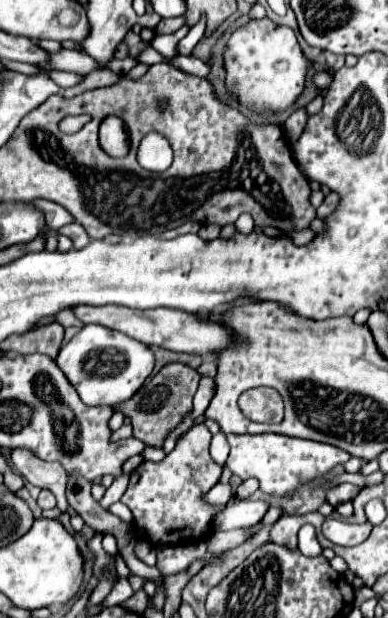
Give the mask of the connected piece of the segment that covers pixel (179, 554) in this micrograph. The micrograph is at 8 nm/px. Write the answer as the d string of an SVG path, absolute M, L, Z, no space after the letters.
M206 542L164 546L164 548L158 550L158 564L156 564L156 568L164 576L170 576L170 574L178 574L178 572L186 570L198 558L204 558L206 562L212 562L212 560L218 560L220 556L214 556L212 552L208 552Z

